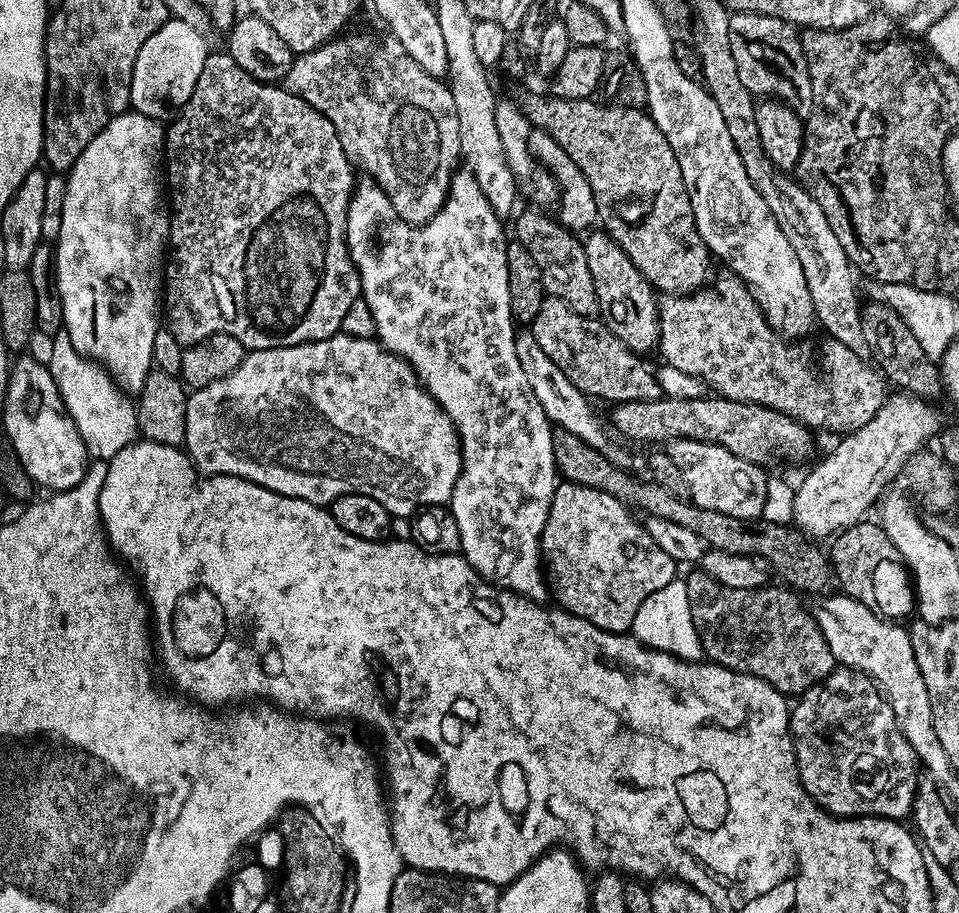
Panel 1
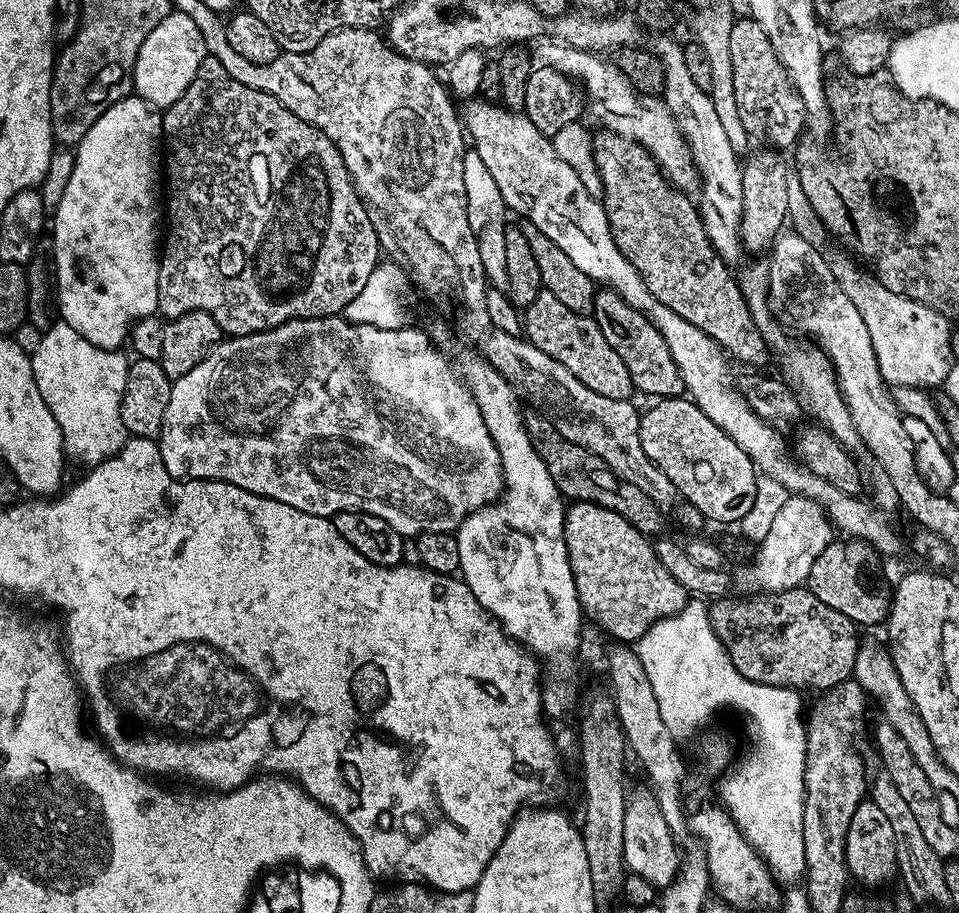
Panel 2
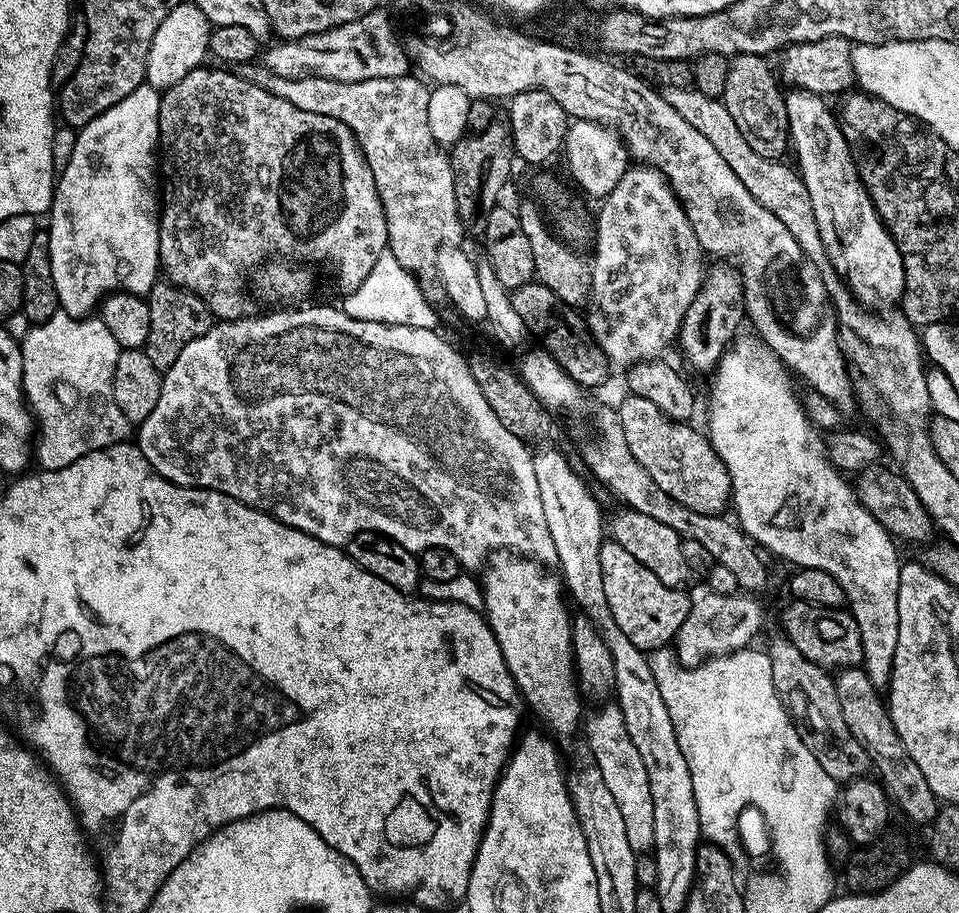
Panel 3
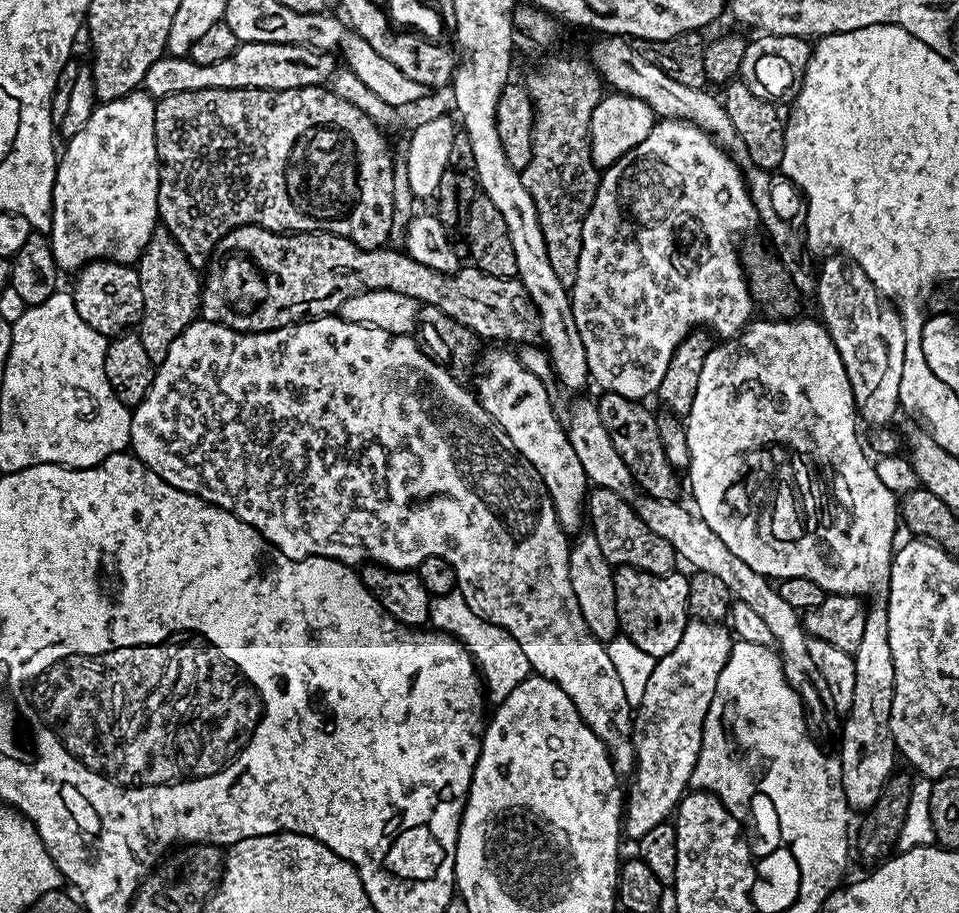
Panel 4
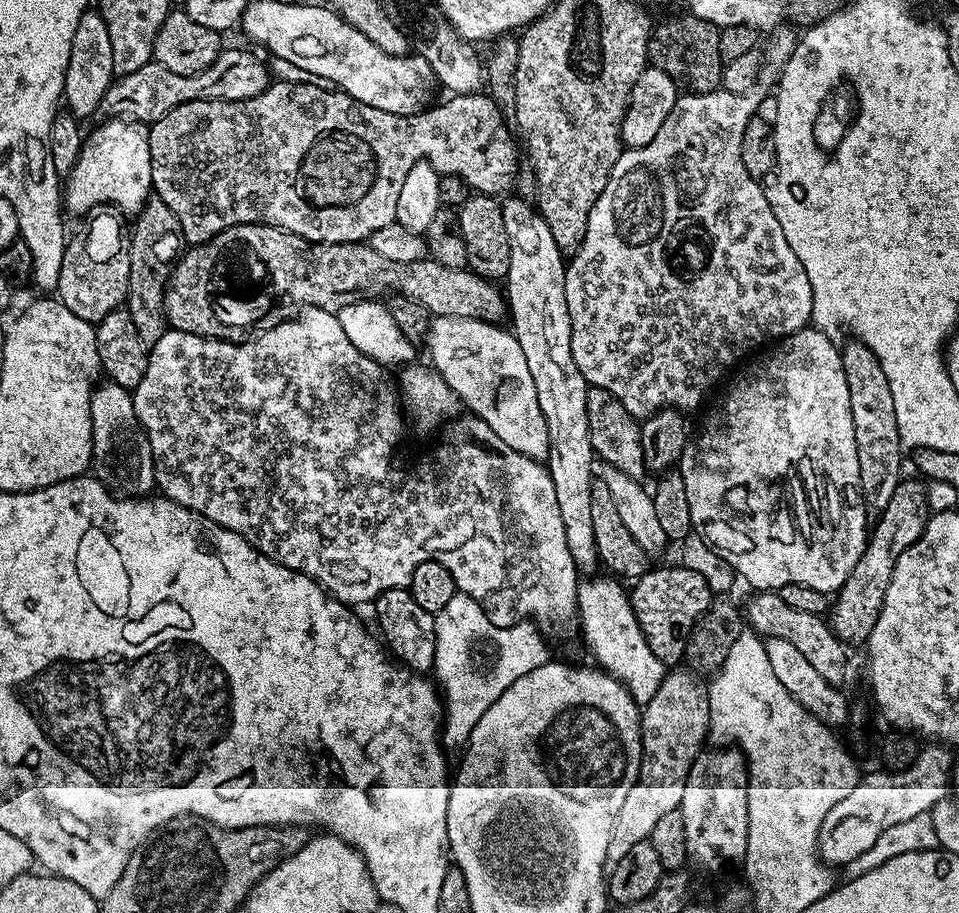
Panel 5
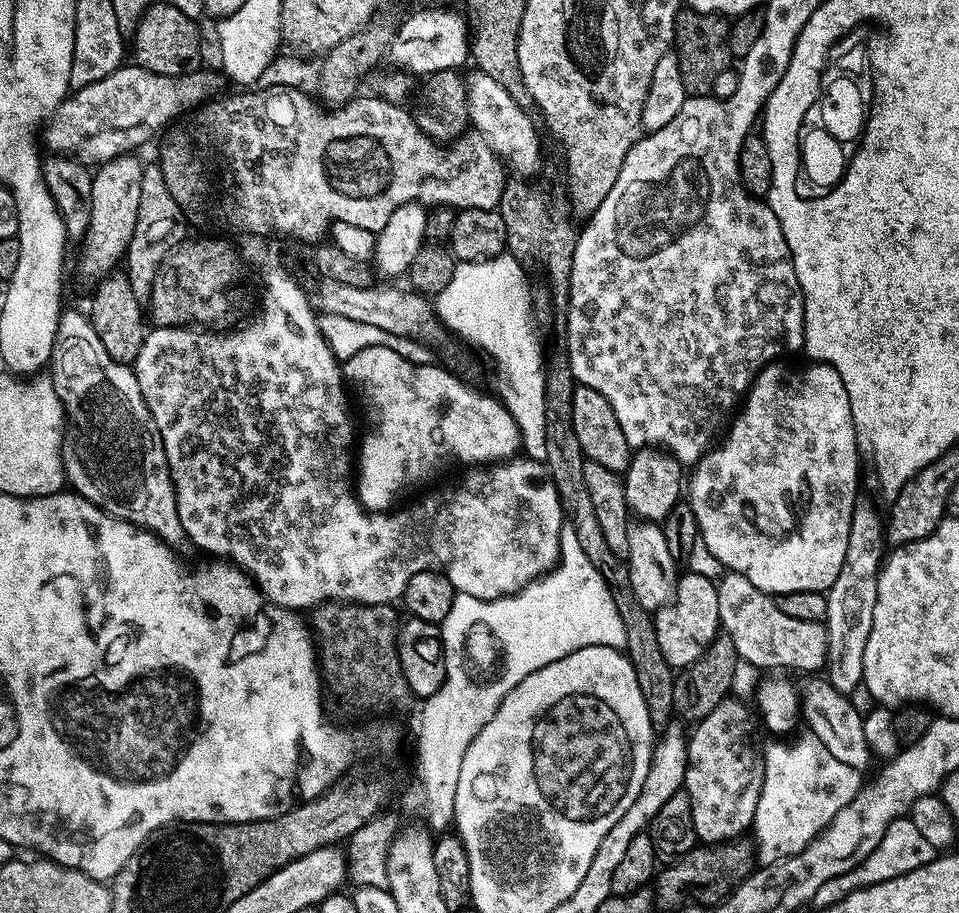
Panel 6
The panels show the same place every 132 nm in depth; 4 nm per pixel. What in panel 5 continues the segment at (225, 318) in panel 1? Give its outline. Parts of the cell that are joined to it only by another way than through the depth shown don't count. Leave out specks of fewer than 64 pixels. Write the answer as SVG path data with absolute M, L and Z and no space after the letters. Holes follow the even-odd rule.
M280 80L277 84L276 81L269 83L268 89L254 98L186 102L182 106L174 106L174 110L170 110L165 116L158 118L150 125L148 141L150 142L150 158L152 159L152 187L158 199L166 202L166 206L170 206L170 210L174 210L174 218L178 218L180 223L180 235L189 245L207 244L219 232L235 224L273 224L275 228L284 228L302 238L313 240L315 244L342 244L363 241L370 232L367 208L368 191L371 188L373 191L379 185L380 171L388 150L390 152L404 152L406 158L410 158L410 162L417 163L420 160L427 160L428 164L434 166L436 172L441 175L456 174L462 177L463 181L473 191L480 194L499 193L499 188L510 182L514 178L516 170L519 169L520 154L518 150L513 152L512 160L504 160L504 172L500 172L500 160L492 160L492 156L500 156L500 148L496 148L496 144L508 144L508 148L518 148L518 146L507 121L504 121L502 116L504 114L500 105L487 93L454 94L447 97L446 102L434 108L431 108L432 106L423 108L413 115L398 115L390 114L386 110L378 110L374 106L366 106L343 90L329 90L319 83L308 83L312 84L295 84L292 80ZM319 86L325 89L319 88ZM327 90L332 92L327 92ZM484 120L492 120L492 128L488 128L488 132L480 132L480 124L484 124ZM500 132L504 132L504 140L496 140L496 136L500 136Z

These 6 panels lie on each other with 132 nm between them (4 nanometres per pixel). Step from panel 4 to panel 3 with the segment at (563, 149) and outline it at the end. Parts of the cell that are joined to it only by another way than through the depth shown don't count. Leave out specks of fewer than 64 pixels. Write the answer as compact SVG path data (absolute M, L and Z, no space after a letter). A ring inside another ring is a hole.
M529 198L521 208L518 208L518 215L522 222L522 231L526 233L530 250L534 253L536 280L546 285L559 300L569 304L571 308L579 309L587 305L592 294L592 269L589 261L585 257L583 260L573 245L561 240L553 231L541 205L535 199Z

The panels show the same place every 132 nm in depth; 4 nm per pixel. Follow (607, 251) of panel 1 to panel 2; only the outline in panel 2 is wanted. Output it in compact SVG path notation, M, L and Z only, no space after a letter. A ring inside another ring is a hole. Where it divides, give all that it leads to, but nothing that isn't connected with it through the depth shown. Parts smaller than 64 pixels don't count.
M597 291L596 301L592 307L596 324L602 330L602 338L614 346L614 354L626 362L626 370L630 370L632 387L637 393L645 392L651 398L676 398L685 391L678 366L670 354L670 346L666 346L666 338L647 318L630 302L622 299L616 291Z

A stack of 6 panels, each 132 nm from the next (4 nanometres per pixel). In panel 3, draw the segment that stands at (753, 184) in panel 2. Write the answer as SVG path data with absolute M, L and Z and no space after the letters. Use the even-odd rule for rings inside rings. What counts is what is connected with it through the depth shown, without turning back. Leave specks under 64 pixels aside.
M716 262L713 268L711 265L703 287L694 302L690 302L690 310L686 310L680 323L678 345L684 351L689 366L696 372L711 373L722 358L724 349L736 339L741 331L740 323L745 323L745 320L744 279L740 277L740 269L732 262Z

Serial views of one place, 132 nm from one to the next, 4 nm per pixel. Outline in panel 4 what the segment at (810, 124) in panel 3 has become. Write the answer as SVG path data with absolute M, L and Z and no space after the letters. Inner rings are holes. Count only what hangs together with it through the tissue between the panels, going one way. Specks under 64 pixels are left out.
M832 254L821 264L824 265L818 268L814 293L820 307L818 316L842 358L842 366L846 366L857 417L863 423L865 420L864 424L868 426L891 425L900 408L906 358L906 332L902 318L895 307L885 303L864 271L847 256Z

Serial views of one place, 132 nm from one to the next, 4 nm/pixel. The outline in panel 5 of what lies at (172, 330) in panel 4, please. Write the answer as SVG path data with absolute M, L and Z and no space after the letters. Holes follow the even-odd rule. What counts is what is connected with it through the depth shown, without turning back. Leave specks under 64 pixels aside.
M158 198L149 199L148 203L135 217L136 225L132 228L132 244L128 248L130 258L130 286L126 311L134 318L138 334L146 346L151 346L162 338L166 330L164 318L164 292L171 277L173 267L181 255L182 237L180 223L174 218L174 210Z

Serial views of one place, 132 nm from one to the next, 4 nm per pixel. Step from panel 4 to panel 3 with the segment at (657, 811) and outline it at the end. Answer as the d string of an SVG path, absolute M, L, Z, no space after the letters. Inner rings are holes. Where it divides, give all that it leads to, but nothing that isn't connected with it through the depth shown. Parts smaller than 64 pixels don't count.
M709 591L706 596L695 597L686 622L682 622L674 641L674 651L681 661L700 662L713 656L726 656L739 648L747 648L764 624L764 608L752 594L719 596Z

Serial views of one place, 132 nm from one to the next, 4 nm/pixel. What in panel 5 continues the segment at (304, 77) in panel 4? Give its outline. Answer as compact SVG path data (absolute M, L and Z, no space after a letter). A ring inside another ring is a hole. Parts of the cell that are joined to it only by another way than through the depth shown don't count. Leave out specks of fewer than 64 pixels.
M240 48L221 51L212 65L193 76L174 74L166 66L150 62L134 74L113 79L99 106L101 113L108 118L125 118L150 126L158 118L165 116L174 106L182 106L195 100L245 100L254 98L268 89L270 77L268 68L252 52Z

